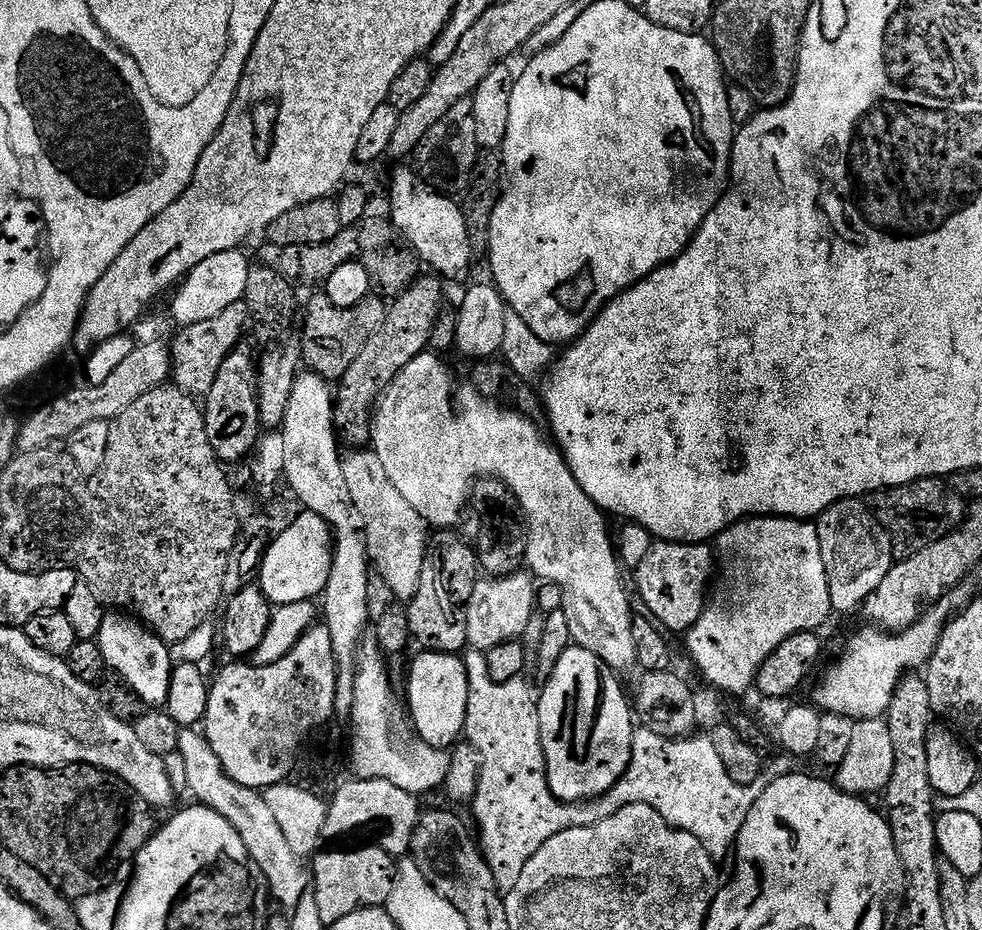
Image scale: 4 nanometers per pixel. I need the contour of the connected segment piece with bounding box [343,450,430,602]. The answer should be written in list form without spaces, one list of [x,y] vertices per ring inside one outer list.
[[[352,450],[343,457],[343,461],[350,498],[358,514],[362,514],[371,567],[375,575],[386,578],[390,590],[394,590],[400,600],[411,602],[420,585],[422,566],[428,556],[429,525],[425,524],[418,510],[398,494],[376,452]]]

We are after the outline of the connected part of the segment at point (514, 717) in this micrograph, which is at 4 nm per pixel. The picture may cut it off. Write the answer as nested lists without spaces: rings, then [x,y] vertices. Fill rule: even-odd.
[[[465,651],[462,659],[468,675],[463,739],[472,745],[480,760],[474,801],[476,824],[480,827],[478,843],[490,874],[494,876],[496,889],[502,894],[514,890],[522,866],[526,866],[554,834],[602,822],[602,818],[610,818],[610,814],[631,804],[645,804],[658,810],[670,826],[694,834],[713,860],[723,862],[735,849],[738,834],[754,802],[758,802],[760,795],[778,778],[801,771],[801,757],[780,754],[777,760],[769,764],[767,761],[753,784],[739,784],[726,774],[726,766],[722,766],[722,758],[718,758],[718,750],[714,750],[711,735],[691,734],[683,739],[672,739],[640,726],[632,733],[632,761],[620,781],[594,800],[564,804],[554,798],[548,785],[538,726],[538,700],[534,692],[532,696],[527,679],[494,682],[483,652]]]

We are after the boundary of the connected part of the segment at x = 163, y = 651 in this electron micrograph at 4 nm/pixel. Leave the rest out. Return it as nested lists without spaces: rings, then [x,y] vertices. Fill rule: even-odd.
[[[124,612],[105,613],[97,636],[105,665],[118,675],[141,701],[152,708],[163,707],[169,696],[170,678],[174,663],[170,646],[165,644],[143,621]]]

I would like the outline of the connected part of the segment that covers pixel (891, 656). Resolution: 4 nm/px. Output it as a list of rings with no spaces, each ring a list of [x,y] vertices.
[[[946,602],[933,603],[911,628],[905,628],[899,634],[889,634],[875,626],[864,626],[849,642],[844,657],[836,664],[836,669],[817,690],[815,707],[821,713],[833,712],[854,721],[883,717],[900,681],[923,669],[932,659],[944,626],[954,612],[954,608],[944,603]]]

